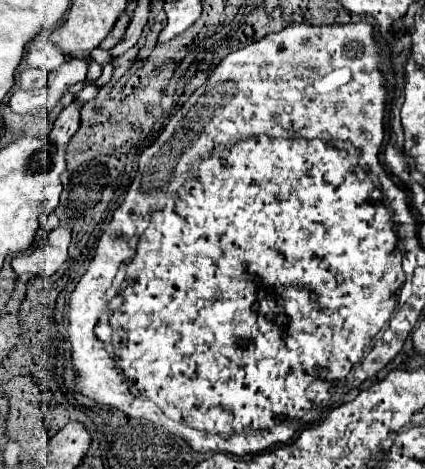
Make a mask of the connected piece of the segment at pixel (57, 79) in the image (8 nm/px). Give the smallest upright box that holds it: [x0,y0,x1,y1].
[47,59,89,109]

